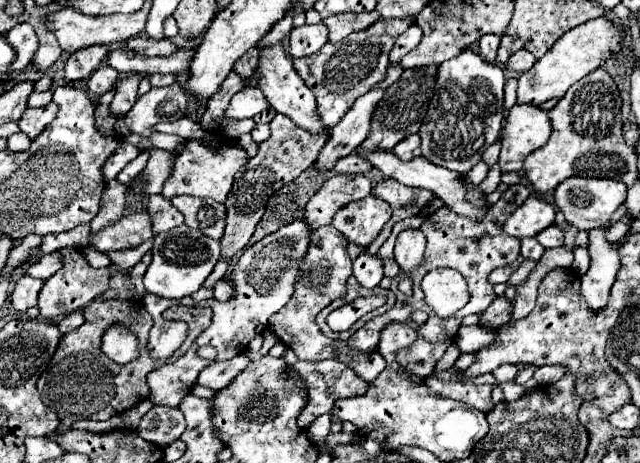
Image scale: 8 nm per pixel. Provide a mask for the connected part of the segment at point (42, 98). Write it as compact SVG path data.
M52 89L48 91L34 91L30 97L28 97L28 105L26 107L46 107L50 101L52 101Z

